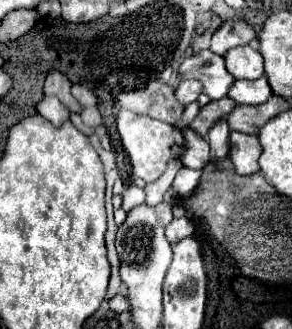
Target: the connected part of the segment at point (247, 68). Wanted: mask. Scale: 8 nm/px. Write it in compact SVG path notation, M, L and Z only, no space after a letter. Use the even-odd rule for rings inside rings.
M251 45L235 47L225 55L225 67L235 79L259 79L263 75L263 57Z

